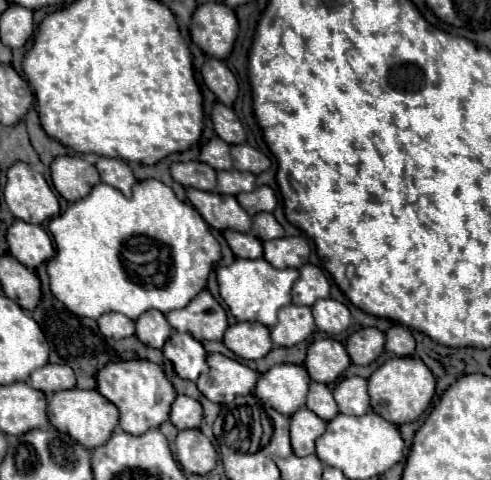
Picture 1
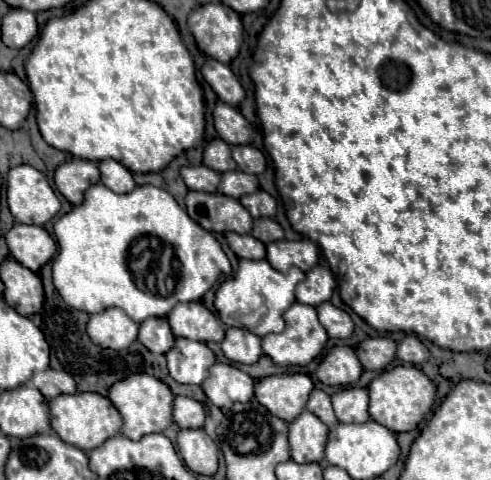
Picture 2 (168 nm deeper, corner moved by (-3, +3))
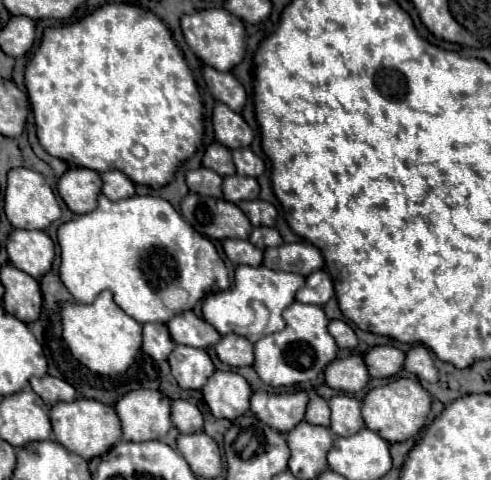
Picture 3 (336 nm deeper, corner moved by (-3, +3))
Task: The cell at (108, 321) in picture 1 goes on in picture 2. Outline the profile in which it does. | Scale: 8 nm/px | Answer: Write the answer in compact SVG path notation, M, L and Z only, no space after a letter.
M117 307L91 315L87 323L89 337L97 345L111 347L111 349L127 349L137 339L137 329L139 329L139 323L129 319L125 311Z

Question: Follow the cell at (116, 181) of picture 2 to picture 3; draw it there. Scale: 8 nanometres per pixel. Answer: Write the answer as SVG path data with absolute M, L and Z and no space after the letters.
M107 171L101 175L103 179L103 195L111 201L121 201L125 197L135 195L135 185L121 171Z

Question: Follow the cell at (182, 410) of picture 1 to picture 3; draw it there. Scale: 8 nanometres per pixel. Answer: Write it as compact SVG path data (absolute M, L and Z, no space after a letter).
M177 399L171 403L171 419L175 423L175 427L181 433L197 433L203 431L203 415L197 409L197 405L185 401L185 399Z

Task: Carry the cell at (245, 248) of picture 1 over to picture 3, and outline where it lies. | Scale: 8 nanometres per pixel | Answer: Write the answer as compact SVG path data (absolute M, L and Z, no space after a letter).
M225 239L223 251L229 257L229 261L233 261L235 265L259 267L263 261L263 251L243 239Z

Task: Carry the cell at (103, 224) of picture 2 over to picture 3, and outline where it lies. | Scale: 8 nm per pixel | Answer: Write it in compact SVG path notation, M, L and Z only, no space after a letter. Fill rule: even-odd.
M99 195L99 205L95 211L77 215L75 219L59 227L57 241L61 249L61 281L75 297L75 301L91 303L101 291L109 289L115 295L115 303L139 323L167 323L179 311L193 309L193 305L201 297L205 297L213 287L215 291L223 291L231 285L227 277L227 267L215 251L213 243L207 237L195 233L195 229L191 229L191 225L187 225L187 221L183 221L183 217L171 207L171 203L161 197L135 195L119 203L113 203L105 195ZM173 285L185 293L183 303L179 303L177 297L177 305L173 305L177 309L171 309L171 305L167 305L175 299L171 293Z

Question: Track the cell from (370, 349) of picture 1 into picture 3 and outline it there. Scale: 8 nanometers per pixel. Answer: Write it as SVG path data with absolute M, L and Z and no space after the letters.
M391 345L373 347L365 353L365 365L369 369L369 375L377 379L387 379L397 375L403 369L403 363L405 363L405 353L401 353L397 347Z

